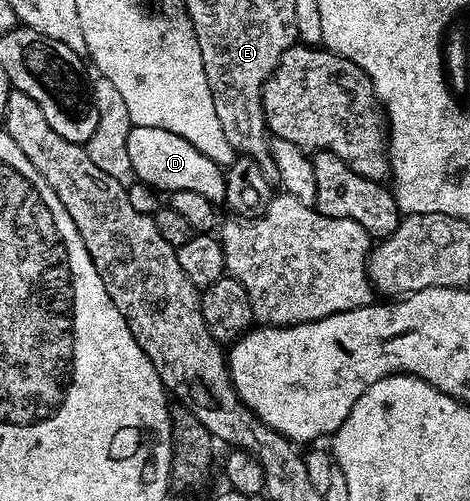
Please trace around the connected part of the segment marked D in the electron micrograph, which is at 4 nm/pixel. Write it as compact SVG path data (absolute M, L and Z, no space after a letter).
M153 125L133 126L127 136L130 164L139 181L152 189L171 194L174 191L199 192L206 199L223 201L225 194L225 171L208 156L203 156L188 140L183 140L174 132Z

